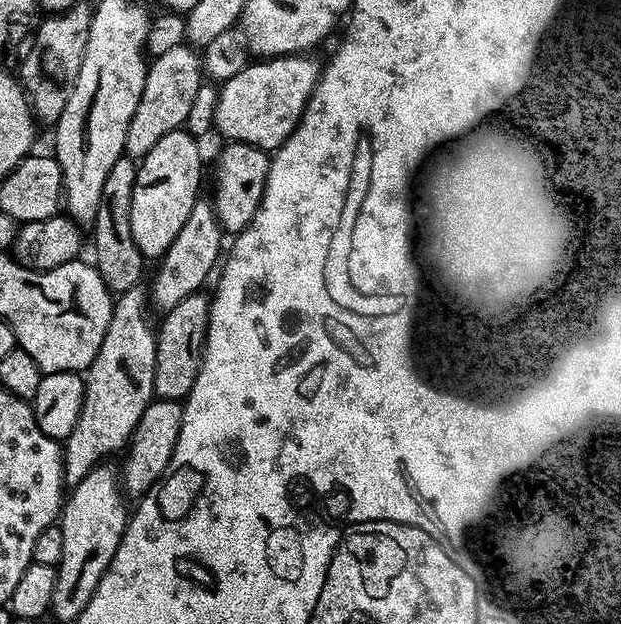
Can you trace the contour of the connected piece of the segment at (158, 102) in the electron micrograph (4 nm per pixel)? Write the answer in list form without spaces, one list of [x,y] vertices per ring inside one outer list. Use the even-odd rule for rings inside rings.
[[[189,45],[167,49],[167,53],[156,56],[148,64],[148,69],[145,92],[125,142],[125,155],[129,157],[146,155],[162,137],[167,137],[167,133],[184,128],[187,113],[191,113],[191,104],[195,102],[195,93],[199,93],[203,82],[202,56]]]

